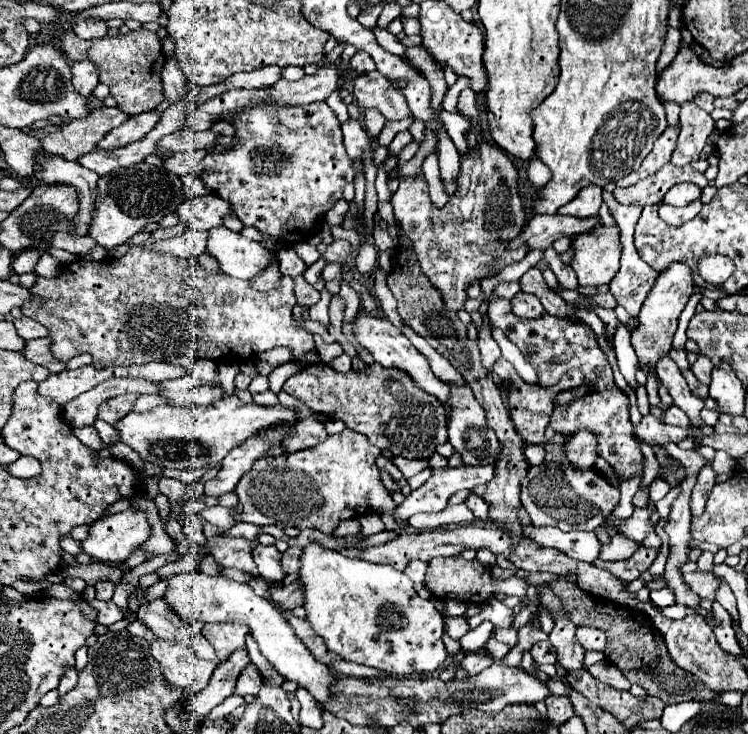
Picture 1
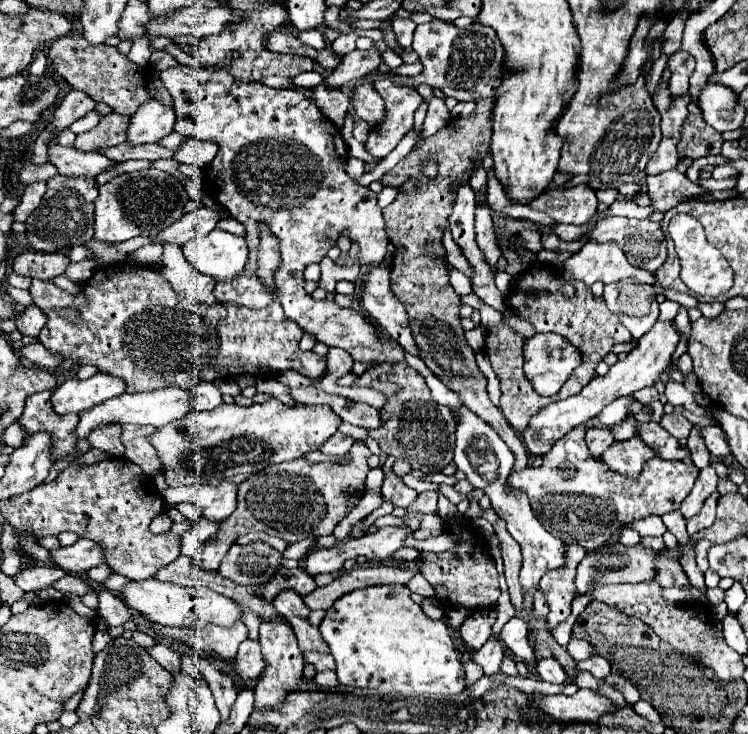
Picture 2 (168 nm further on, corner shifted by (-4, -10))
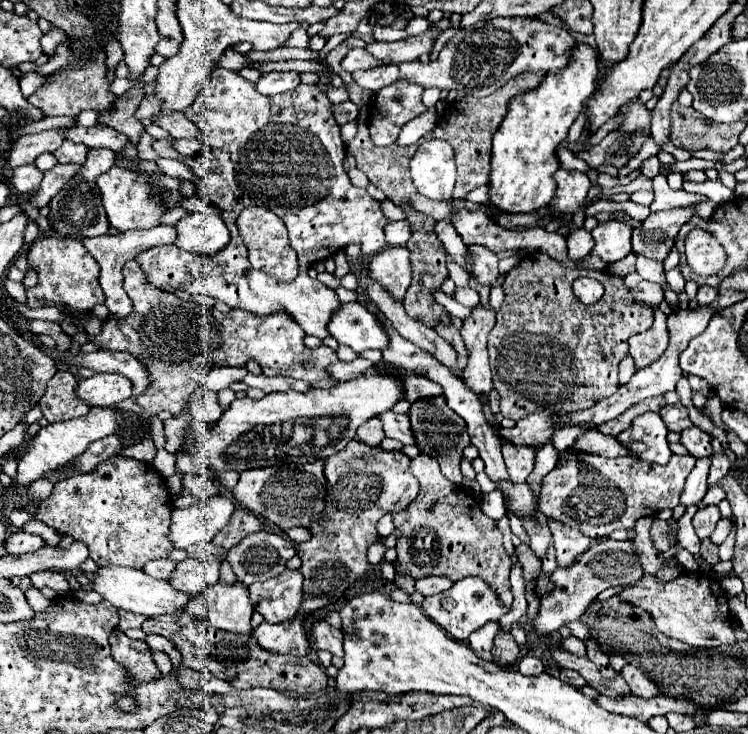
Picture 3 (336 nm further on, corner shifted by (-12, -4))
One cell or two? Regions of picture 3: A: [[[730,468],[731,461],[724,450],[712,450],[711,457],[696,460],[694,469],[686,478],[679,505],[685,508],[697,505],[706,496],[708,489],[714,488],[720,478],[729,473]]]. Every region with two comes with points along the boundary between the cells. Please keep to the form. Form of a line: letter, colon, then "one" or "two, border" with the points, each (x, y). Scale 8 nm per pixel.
A: two, border (711, 457), (708, 462), (706, 479), (709, 487)

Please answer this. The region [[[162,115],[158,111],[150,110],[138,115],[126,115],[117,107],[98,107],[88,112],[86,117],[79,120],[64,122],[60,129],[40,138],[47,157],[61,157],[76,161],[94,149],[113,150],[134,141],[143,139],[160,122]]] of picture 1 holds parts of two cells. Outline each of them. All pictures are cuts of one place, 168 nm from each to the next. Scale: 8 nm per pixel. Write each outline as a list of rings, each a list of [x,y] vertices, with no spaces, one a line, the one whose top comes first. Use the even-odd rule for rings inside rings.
[[[98,107],[79,120],[64,122],[60,129],[40,138],[47,157],[76,161],[91,153],[106,134],[128,120],[129,115],[117,107]]]
[[[154,110],[129,116],[122,125],[109,131],[106,137],[98,142],[96,148],[113,150],[143,139],[160,122],[161,117],[160,112]]]

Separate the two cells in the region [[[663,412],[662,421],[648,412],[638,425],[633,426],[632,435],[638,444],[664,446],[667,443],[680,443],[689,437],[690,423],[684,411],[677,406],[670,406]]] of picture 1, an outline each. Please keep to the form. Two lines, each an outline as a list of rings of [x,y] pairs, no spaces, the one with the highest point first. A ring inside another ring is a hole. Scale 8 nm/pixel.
[[[670,406],[668,409],[663,411],[662,413],[662,421],[667,423],[667,425],[681,427],[683,429],[687,429],[690,426],[688,416],[684,414],[684,411],[681,411],[677,406]]]
[[[648,412],[643,415],[642,421],[633,426],[632,435],[638,444],[648,443],[651,446],[664,446],[667,443],[680,443],[689,437],[689,428],[667,425],[659,421],[658,417]]]

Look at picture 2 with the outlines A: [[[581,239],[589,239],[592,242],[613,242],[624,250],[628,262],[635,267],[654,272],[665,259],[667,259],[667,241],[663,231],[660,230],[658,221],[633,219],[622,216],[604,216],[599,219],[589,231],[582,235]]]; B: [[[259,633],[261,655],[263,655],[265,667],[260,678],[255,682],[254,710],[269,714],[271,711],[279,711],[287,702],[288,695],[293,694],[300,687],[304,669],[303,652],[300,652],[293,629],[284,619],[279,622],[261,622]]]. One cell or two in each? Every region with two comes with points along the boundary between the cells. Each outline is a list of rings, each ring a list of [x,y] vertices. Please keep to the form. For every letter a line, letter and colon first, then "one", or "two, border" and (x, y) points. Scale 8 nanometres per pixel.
A: one
B: one

